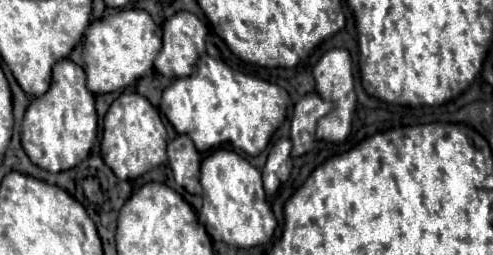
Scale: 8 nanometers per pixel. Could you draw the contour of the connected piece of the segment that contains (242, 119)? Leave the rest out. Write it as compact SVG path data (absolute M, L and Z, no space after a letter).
M203 54L197 70L187 78L177 78L165 88L161 112L179 134L187 134L199 152L231 146L249 156L257 156L269 144L271 134L283 124L289 94L271 82L231 70L223 60Z

